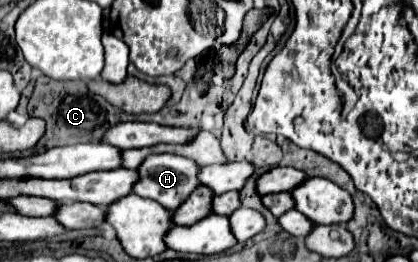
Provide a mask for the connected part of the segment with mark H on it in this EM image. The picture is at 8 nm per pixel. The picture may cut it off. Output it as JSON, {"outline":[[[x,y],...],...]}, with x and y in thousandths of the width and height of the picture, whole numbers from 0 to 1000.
{"outline":[[[414,584],[356,592],[328,637],[333,691],[318,698],[318,737],[342,760],[366,760],[366,767],[385,775],[400,805],[419,805],[419,790],[428,790],[428,775],[438,775],[438,760],[447,760],[447,744],[476,706],[476,691],[467,683],[471,653],[476,653],[476,637],[457,607],[443,607],[443,599],[428,599]]]}

